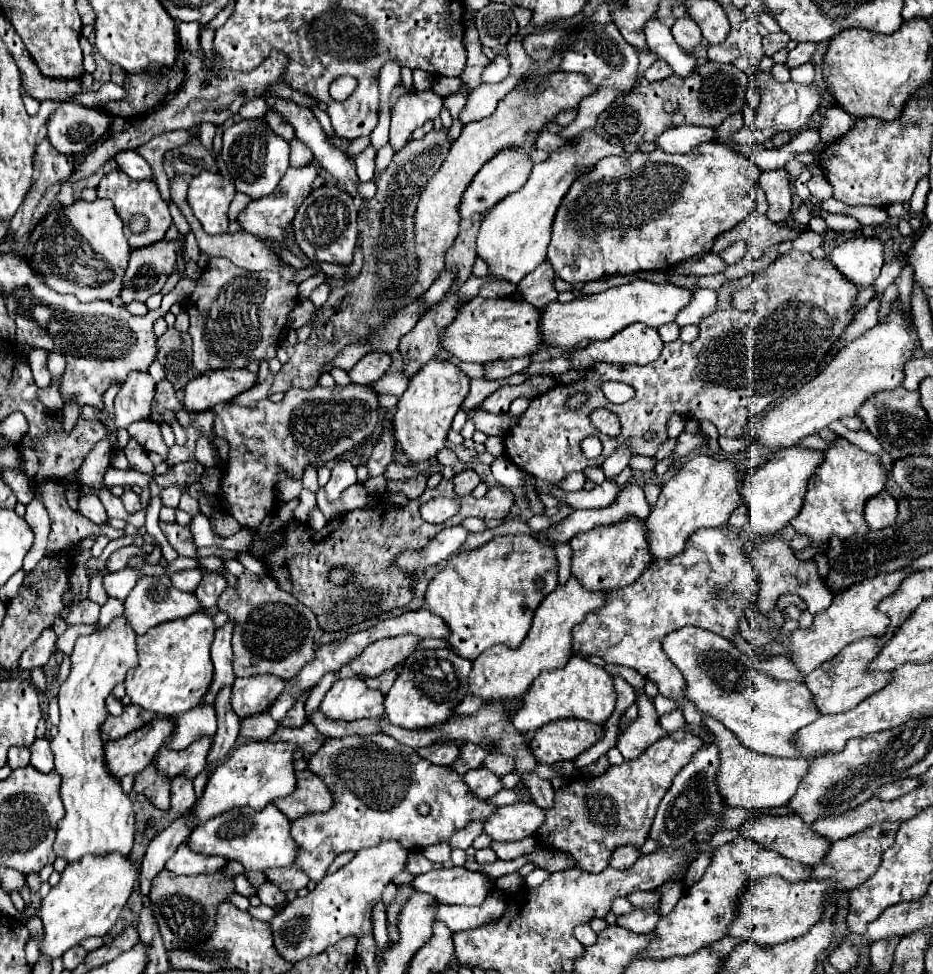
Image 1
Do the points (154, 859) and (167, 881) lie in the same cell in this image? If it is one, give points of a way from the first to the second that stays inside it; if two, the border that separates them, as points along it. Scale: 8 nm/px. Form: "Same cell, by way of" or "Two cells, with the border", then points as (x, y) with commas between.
Two cells, with the border (146, 900), (148, 898), (148, 895), (150, 894), (151, 888), (153, 887), (154, 879), (157, 878), (158, 873), (160, 871), (163, 871), (165, 868)

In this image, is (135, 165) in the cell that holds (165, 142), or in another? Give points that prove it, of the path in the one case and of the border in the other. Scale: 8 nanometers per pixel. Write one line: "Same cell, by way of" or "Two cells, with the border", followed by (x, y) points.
Two cells, with the border (136, 150), (136, 153), (141, 155), (150, 165), (150, 169), (155, 177), (154, 180)

